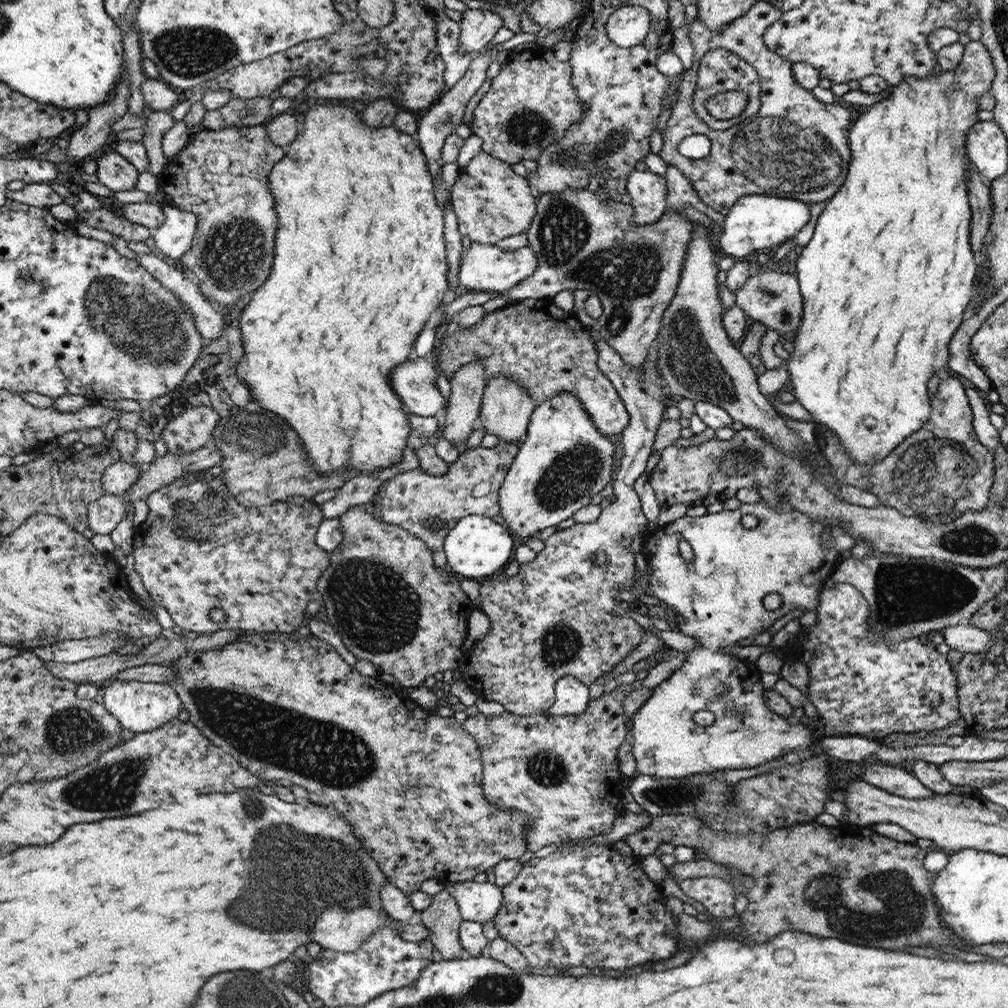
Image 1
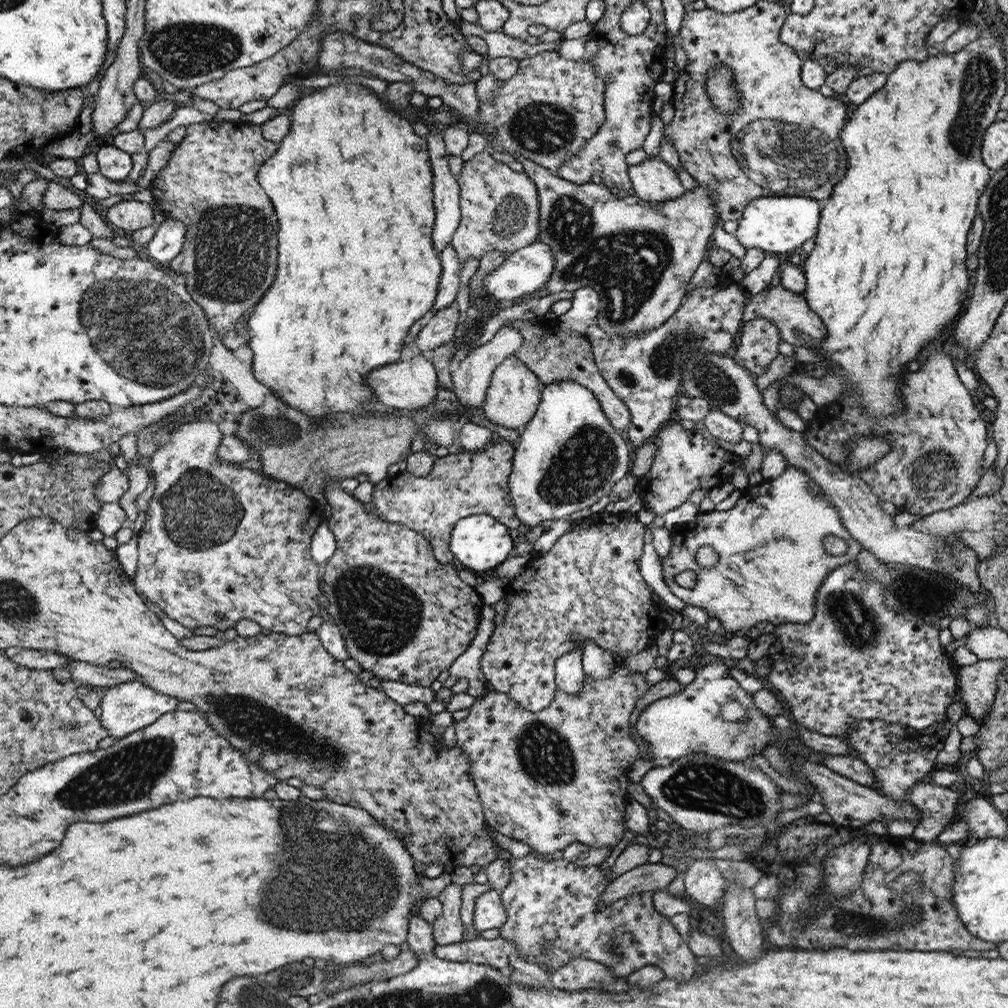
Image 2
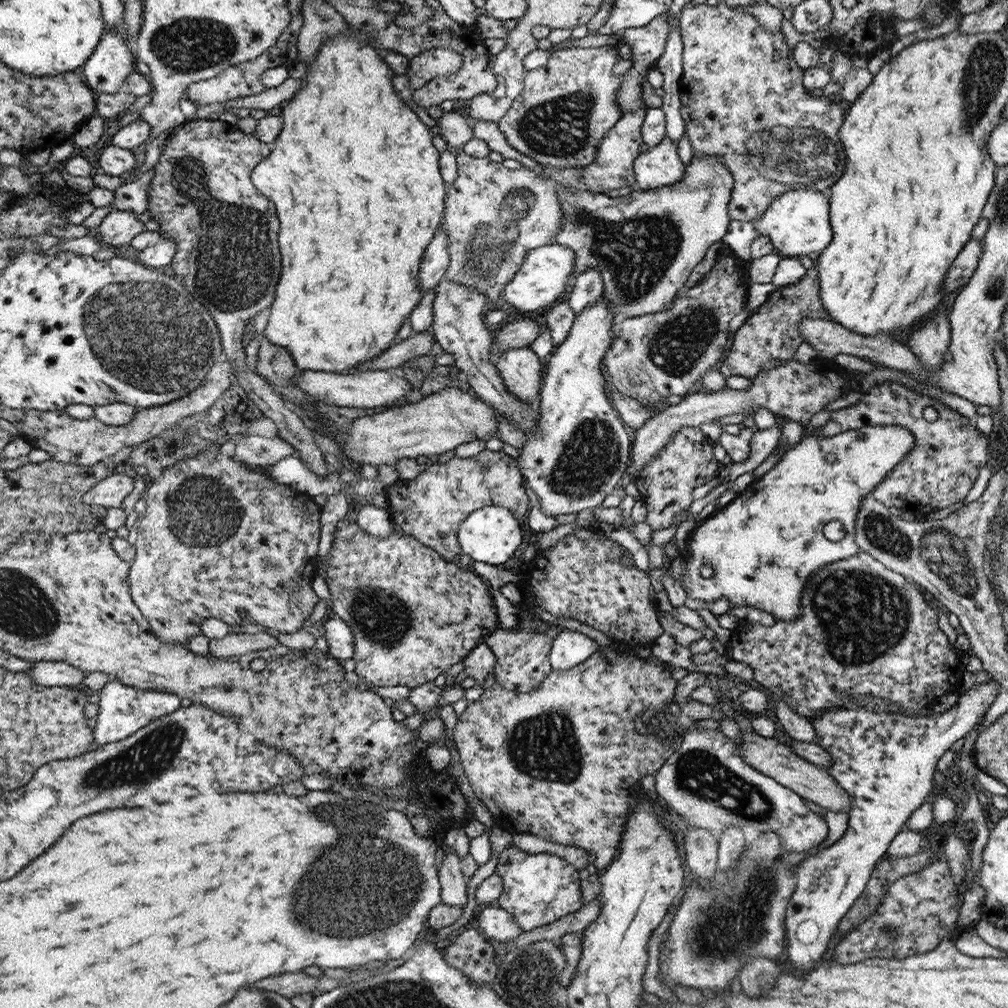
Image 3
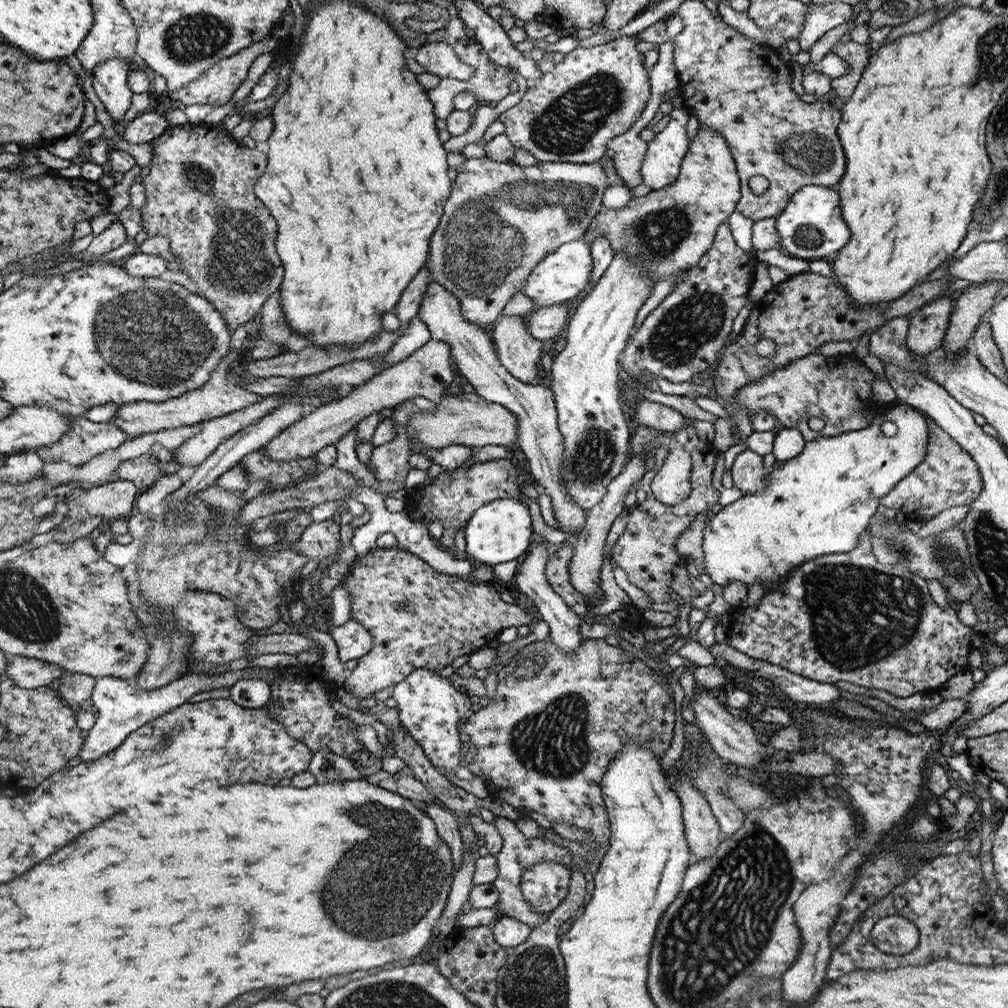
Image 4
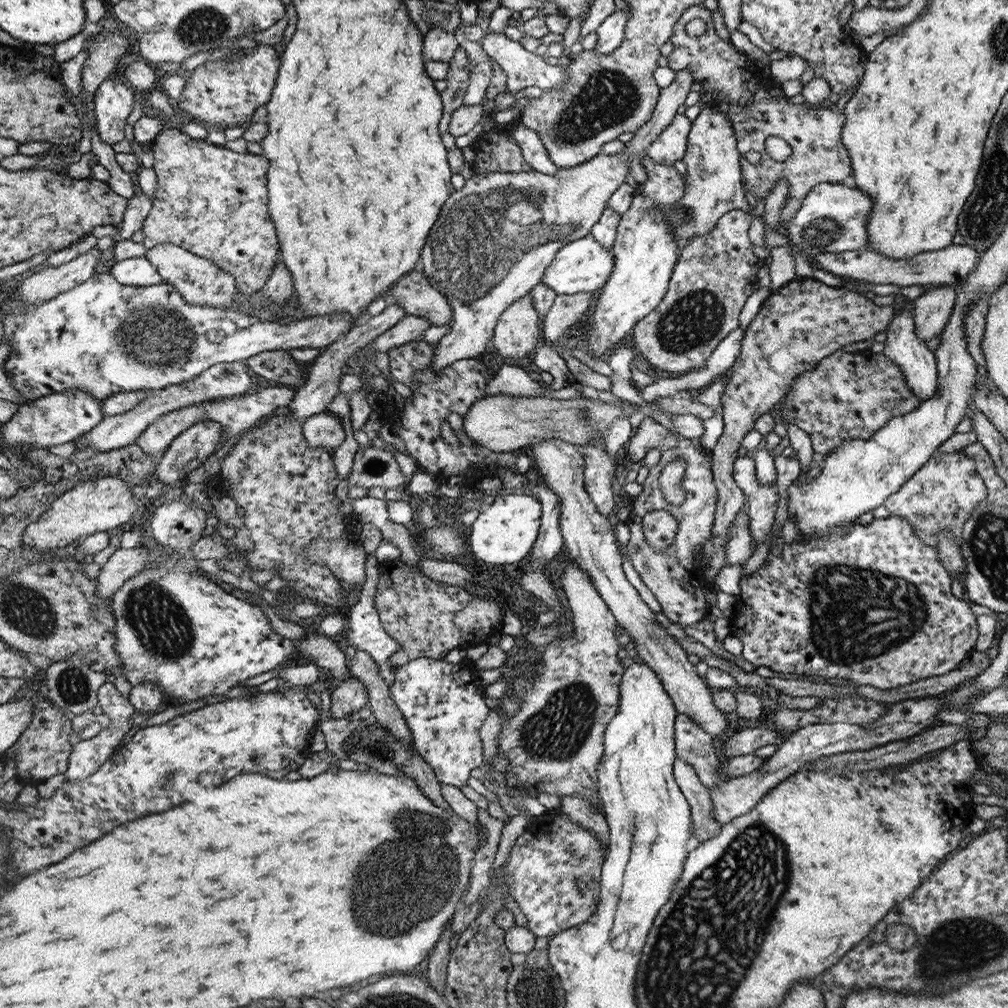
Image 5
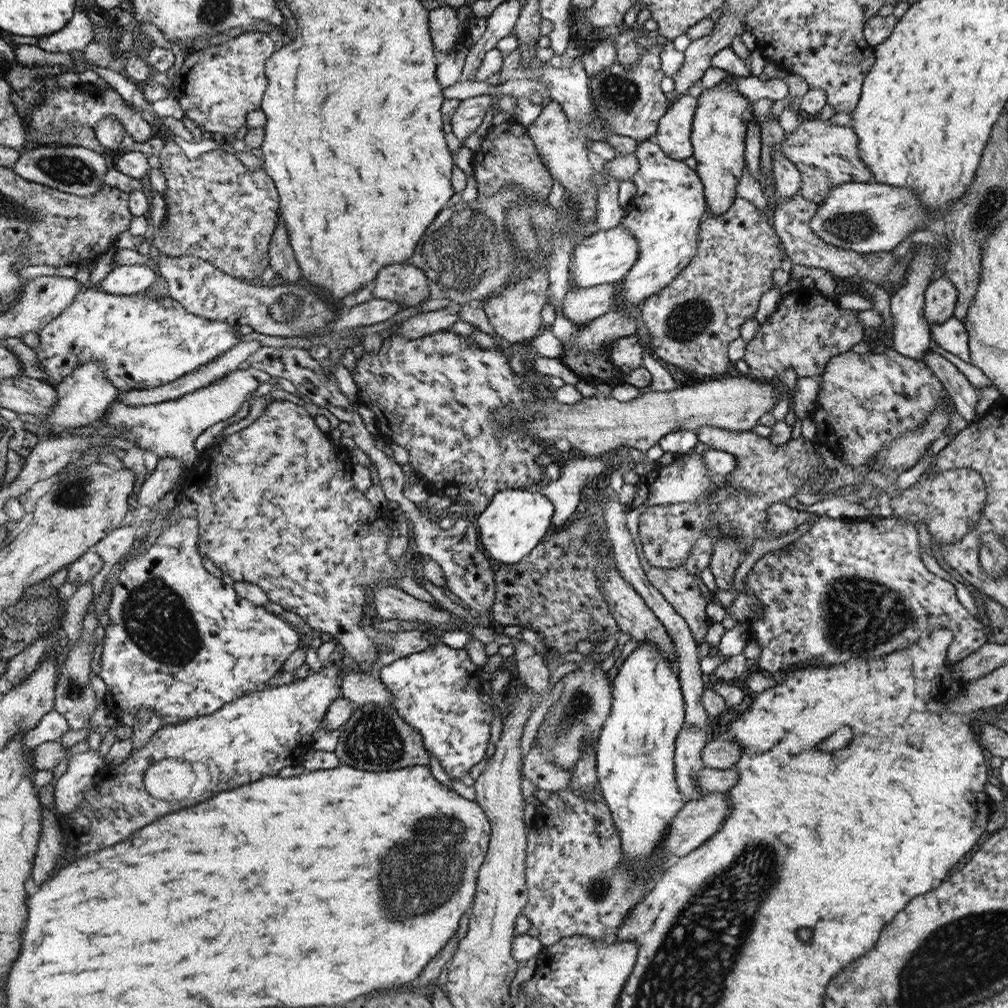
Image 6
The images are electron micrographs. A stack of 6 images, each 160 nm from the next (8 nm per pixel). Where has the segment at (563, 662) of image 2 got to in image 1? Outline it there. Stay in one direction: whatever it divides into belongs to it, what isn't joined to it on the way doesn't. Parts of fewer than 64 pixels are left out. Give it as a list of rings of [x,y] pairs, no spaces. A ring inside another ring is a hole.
[[[564,676],[555,684],[555,704],[548,713],[552,715],[582,714],[591,701],[588,687],[574,676]]]

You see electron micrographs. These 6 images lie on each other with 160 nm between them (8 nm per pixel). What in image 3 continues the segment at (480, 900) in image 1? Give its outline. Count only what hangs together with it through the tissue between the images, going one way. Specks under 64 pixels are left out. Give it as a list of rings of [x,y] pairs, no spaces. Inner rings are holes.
[[[496,904],[481,907],[475,914],[472,924],[486,938],[494,938],[500,942],[514,940],[523,933],[516,917]]]

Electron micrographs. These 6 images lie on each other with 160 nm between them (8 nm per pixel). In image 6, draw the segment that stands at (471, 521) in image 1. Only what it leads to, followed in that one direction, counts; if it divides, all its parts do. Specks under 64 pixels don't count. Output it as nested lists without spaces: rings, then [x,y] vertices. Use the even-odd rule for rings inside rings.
[[[508,489],[495,494],[491,504],[473,521],[477,528],[479,544],[490,559],[504,564],[517,564],[527,559],[551,533],[554,506],[548,497],[536,490]]]

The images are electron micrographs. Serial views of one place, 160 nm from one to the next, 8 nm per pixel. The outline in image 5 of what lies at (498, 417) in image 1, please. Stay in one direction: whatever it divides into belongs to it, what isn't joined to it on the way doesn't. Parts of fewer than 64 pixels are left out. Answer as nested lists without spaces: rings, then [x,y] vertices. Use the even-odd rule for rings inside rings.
[[[532,293],[512,303],[499,316],[495,326],[492,342],[500,356],[520,360],[538,350],[536,346],[540,338],[540,319],[534,308]]]

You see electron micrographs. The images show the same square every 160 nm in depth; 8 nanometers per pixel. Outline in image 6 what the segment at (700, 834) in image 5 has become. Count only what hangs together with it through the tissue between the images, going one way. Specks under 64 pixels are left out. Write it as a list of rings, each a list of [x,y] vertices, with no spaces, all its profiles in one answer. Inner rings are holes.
[[[684,725],[675,740],[675,777],[677,787],[687,800],[704,797],[695,785],[696,777],[704,768],[701,752],[708,742],[705,728],[696,725]]]

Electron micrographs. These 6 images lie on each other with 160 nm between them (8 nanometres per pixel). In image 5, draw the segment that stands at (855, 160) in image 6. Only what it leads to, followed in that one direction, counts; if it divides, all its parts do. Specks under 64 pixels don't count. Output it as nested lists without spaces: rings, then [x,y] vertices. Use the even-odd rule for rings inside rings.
[[[694,5],[691,6],[686,12],[682,13],[680,20],[675,24],[672,36],[669,41],[674,45],[673,52],[667,56],[668,67],[671,70],[688,70],[692,72],[694,82],[700,83],[702,92],[720,92],[720,97],[710,102],[720,114],[723,114],[728,119],[728,122],[734,128],[734,136],[736,136],[737,149],[741,154],[741,169],[743,179],[745,182],[745,192],[752,202],[757,200],[764,200],[776,186],[778,181],[784,179],[788,184],[788,199],[784,201],[784,208],[781,212],[783,225],[785,225],[795,214],[802,205],[802,199],[812,191],[814,186],[821,183],[842,183],[848,176],[853,176],[853,164],[848,154],[847,148],[842,144],[842,128],[844,127],[845,118],[842,112],[838,112],[833,107],[825,104],[820,106],[810,106],[808,104],[789,104],[789,99],[786,96],[779,99],[775,96],[775,88],[780,86],[774,79],[772,74],[768,78],[758,69],[756,64],[746,58],[744,54],[739,54],[736,48],[732,48],[728,42],[716,35],[714,30],[714,23],[712,23],[712,13],[706,9],[705,6]],[[694,18],[700,18],[706,23],[706,30],[697,38],[689,36],[686,33],[686,24]],[[768,136],[778,136],[784,138],[786,142],[792,147],[792,154],[790,158],[786,158],[784,162],[778,162],[770,158],[764,150],[764,142]],[[748,152],[758,152],[760,154],[760,162],[758,164],[751,164],[746,159]]]

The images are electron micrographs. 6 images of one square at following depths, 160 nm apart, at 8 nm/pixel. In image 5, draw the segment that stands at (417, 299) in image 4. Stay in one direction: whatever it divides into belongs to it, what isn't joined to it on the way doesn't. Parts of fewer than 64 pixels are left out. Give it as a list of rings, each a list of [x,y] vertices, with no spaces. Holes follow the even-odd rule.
[[[397,304],[386,307],[382,313],[375,316],[367,316],[360,324],[351,327],[348,334],[344,334],[344,338],[336,340],[331,345],[325,347],[325,350],[317,357],[307,368],[307,382],[295,391],[294,398],[289,406],[290,413],[286,415],[289,419],[304,421],[308,417],[320,414],[327,410],[329,404],[338,396],[338,387],[340,386],[340,378],[342,378],[342,366],[346,366],[348,358],[352,358],[354,354],[362,348],[372,343],[381,333],[392,328],[402,317],[406,316],[404,309]]]

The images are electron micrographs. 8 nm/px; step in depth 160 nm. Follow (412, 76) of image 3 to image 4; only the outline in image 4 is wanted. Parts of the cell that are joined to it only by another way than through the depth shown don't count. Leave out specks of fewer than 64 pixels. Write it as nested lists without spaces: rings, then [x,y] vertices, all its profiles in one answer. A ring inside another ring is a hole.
[[[445,42],[426,43],[412,53],[416,62],[428,72],[442,78],[468,81],[474,69],[460,61],[451,45]]]

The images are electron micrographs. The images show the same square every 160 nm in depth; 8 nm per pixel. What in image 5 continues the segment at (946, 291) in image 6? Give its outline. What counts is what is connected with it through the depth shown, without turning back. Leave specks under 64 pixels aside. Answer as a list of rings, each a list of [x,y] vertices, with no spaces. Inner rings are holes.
[[[950,287],[928,288],[911,300],[915,320],[914,332],[927,341],[940,335],[948,325],[957,294]]]

